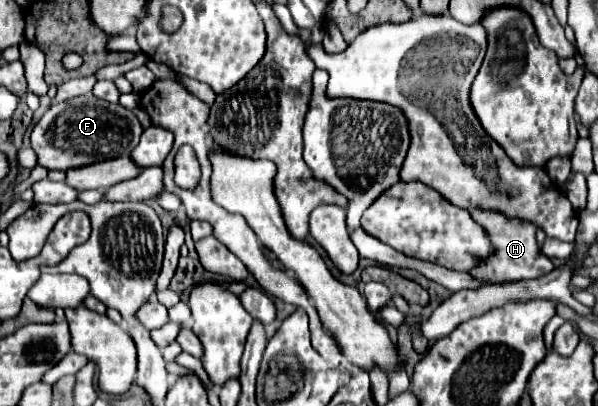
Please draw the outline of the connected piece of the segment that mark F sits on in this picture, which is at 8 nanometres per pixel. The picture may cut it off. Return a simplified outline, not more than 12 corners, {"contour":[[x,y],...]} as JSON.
{"contour":[[95,97],[53,105],[31,131],[37,165],[129,155],[133,111]]}

